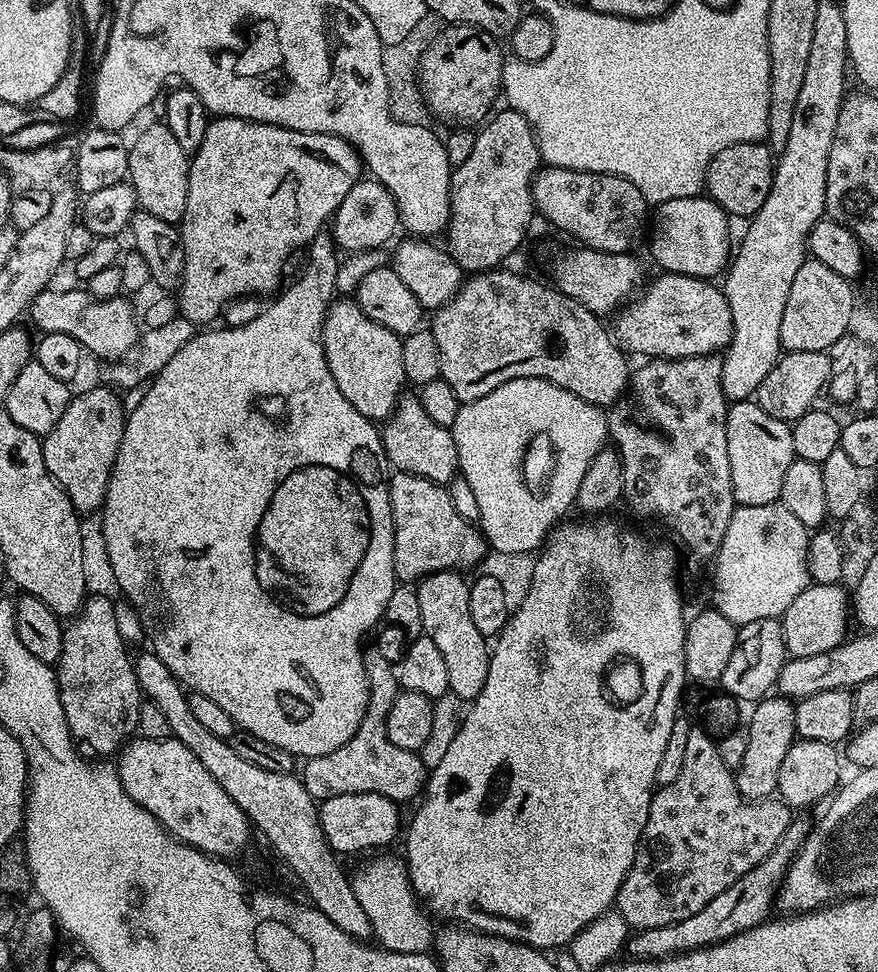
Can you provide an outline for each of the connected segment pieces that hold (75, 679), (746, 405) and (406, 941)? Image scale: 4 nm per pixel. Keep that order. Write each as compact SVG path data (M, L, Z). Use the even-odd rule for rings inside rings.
M89 595L84 607L67 621L60 662L54 668L60 681L62 710L66 714L72 743L81 756L115 757L137 735L142 693L132 661L129 645L125 644L122 634L118 634L113 601L104 596Z
M737 400L728 409L726 418L726 454L730 454L730 482L734 482L734 498L739 506L766 506L779 501L782 482L790 462L796 459L794 438L789 421L779 420L768 414L752 400Z
M376 854L368 858L373 860L366 861L350 876L354 895L358 897L358 903L370 921L373 939L388 952L428 952L434 944L434 928L432 932L429 917L408 880L407 863L403 859L395 860L392 856L384 855L388 854Z

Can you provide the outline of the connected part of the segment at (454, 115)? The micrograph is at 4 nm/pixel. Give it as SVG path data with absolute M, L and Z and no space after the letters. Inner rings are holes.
M453 24L445 29L445 32L431 37L432 45L424 56L421 74L424 75L426 102L439 120L447 118L449 122L458 122L464 128L471 129L493 111L492 103L496 96L498 100L501 95L500 79L506 56L500 53L501 41L480 28Z

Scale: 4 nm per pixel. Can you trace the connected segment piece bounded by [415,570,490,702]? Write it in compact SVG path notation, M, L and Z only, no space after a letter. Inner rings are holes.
M459 571L435 572L429 576L425 576L423 580L415 585L418 594L418 607L422 613L422 626L424 627L423 635L430 638L430 642L434 642L434 646L438 646L438 651L442 654L442 659L446 661L446 682L448 683L448 691L454 697L470 702L474 698L478 698L478 694L482 694L482 686L486 686L486 674L490 670L489 641L482 634L478 634L478 630L474 627L474 621L470 614L470 590L468 589L469 581L463 580Z

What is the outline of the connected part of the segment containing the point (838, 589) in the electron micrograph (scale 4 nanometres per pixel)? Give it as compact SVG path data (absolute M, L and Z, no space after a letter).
M815 582L809 583L806 590L802 590L802 594L798 594L798 598L794 598L794 602L790 602L790 606L784 612L782 623L784 625L784 651L789 657L797 656L798 658L810 658L810 654L822 654L822 650L834 650L834 646L843 644L848 632L848 620L850 624L850 596L849 593L843 592L843 587L840 584L817 584Z

